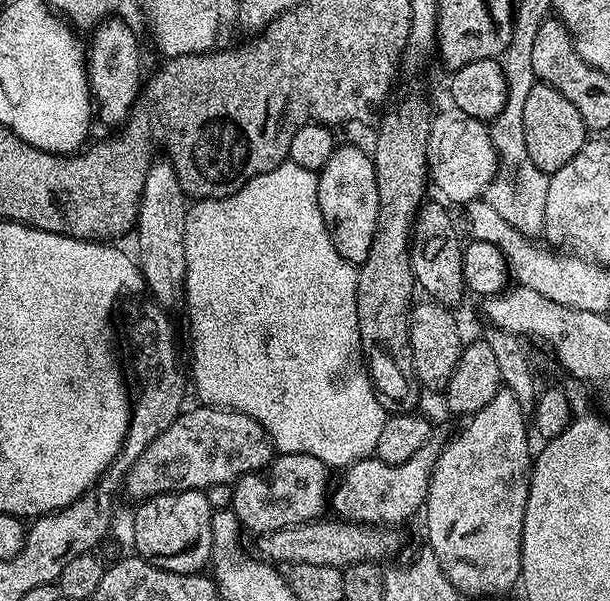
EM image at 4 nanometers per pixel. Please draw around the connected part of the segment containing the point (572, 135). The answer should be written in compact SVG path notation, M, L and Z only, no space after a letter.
M538 81L533 84L531 93L527 93L527 101L523 105L523 138L533 164L543 172L552 173L567 165L583 149L587 140L587 128L579 109L575 109L570 99L563 97L563 93L559 93L557 87Z

